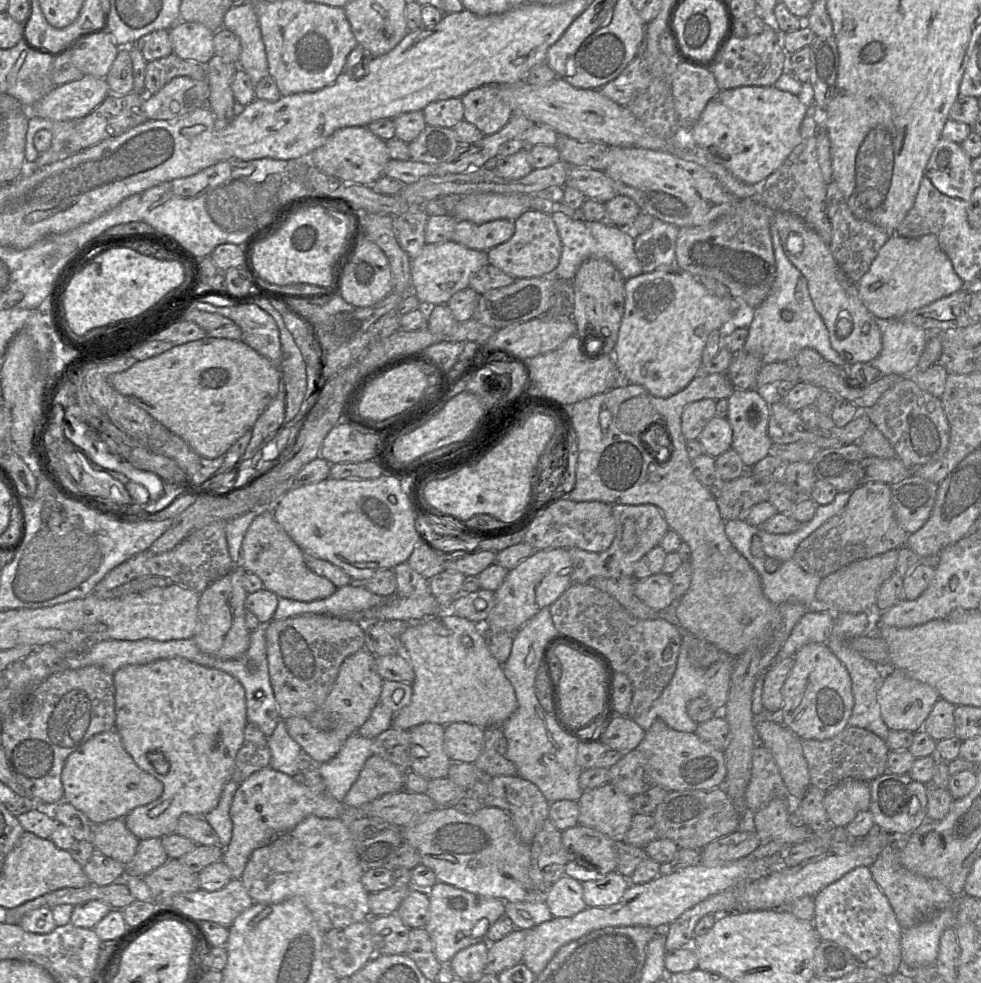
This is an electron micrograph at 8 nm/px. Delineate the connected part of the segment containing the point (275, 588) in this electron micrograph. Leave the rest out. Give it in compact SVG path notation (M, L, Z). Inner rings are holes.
M272 508L263 511L250 524L236 565L246 572L256 574L262 580L265 589L286 599L310 602L328 598L337 590L330 580L315 574L306 566L303 550L275 520Z

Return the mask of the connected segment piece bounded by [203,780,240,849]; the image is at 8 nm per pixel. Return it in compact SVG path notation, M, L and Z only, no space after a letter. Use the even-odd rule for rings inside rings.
M229 780L222 790L218 805L203 816L217 833L219 845L223 849L228 846L232 838L233 823L230 818L230 807L239 785L237 782Z

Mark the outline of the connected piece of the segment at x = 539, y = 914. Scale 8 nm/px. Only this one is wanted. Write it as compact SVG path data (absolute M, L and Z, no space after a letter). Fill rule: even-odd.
M545 901L506 902L505 915L511 919L515 929L519 930L532 929L553 918Z

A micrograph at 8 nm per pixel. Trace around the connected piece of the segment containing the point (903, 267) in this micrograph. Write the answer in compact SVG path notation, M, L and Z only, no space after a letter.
M893 233L856 285L867 309L875 317L888 319L899 318L909 311L964 289L965 283L941 249L936 235L907 238Z

